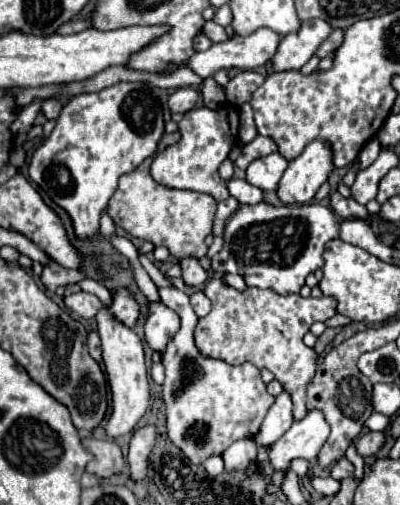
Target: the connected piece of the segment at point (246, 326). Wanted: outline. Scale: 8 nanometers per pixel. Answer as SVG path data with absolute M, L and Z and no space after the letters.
M212 278L206 284L204 294L212 302L212 312L198 320L198 328L194 332L202 354L210 354L212 358L224 360L228 364L250 362L260 370L268 368L292 394L294 420L302 420L308 414L306 404L302 402L306 382L314 376L318 366L316 350L308 348L302 338L316 320L326 322L336 314L334 298L302 298L300 294L280 296L262 288L246 288L244 292L238 292L220 278Z

